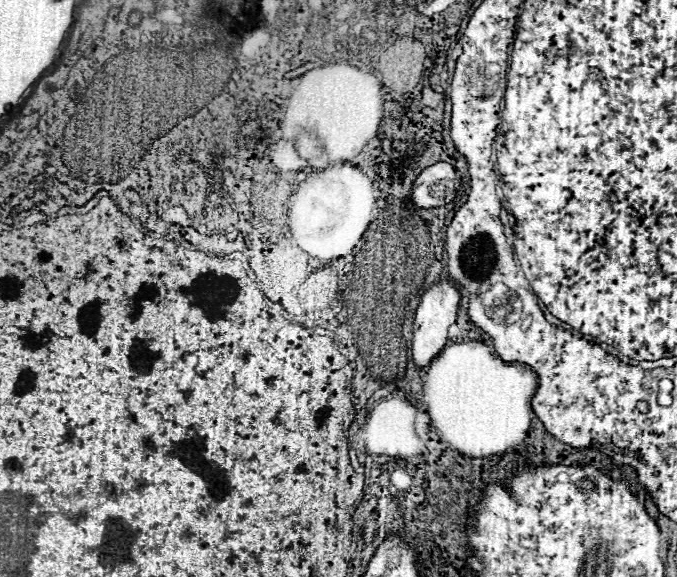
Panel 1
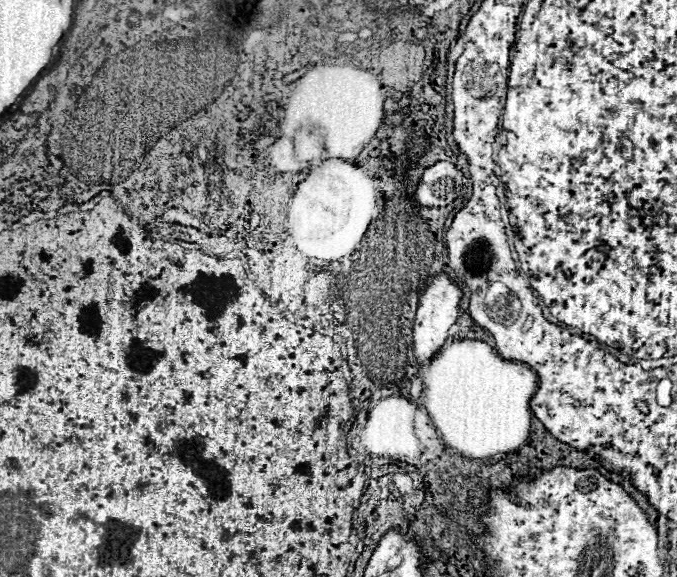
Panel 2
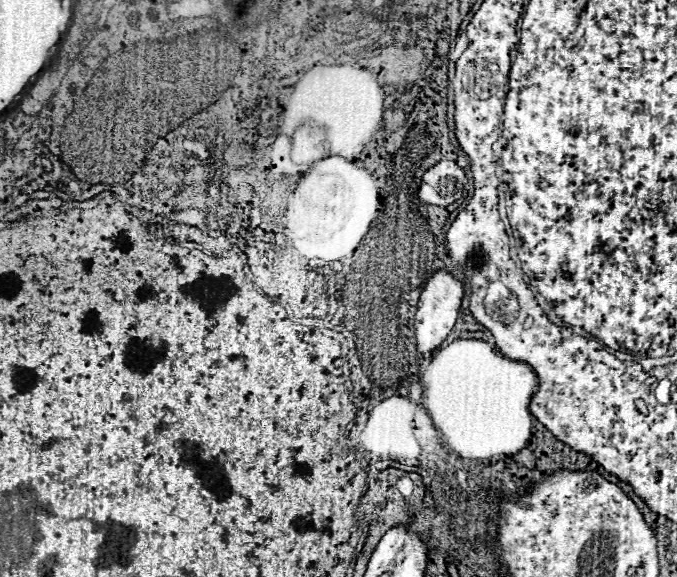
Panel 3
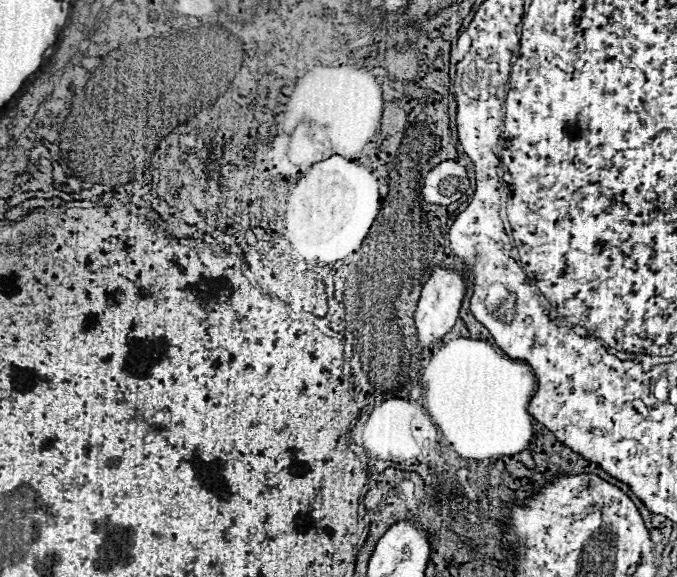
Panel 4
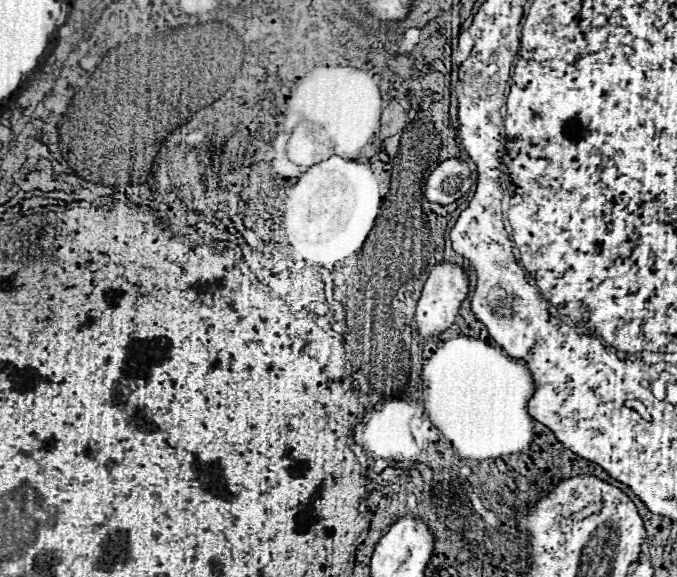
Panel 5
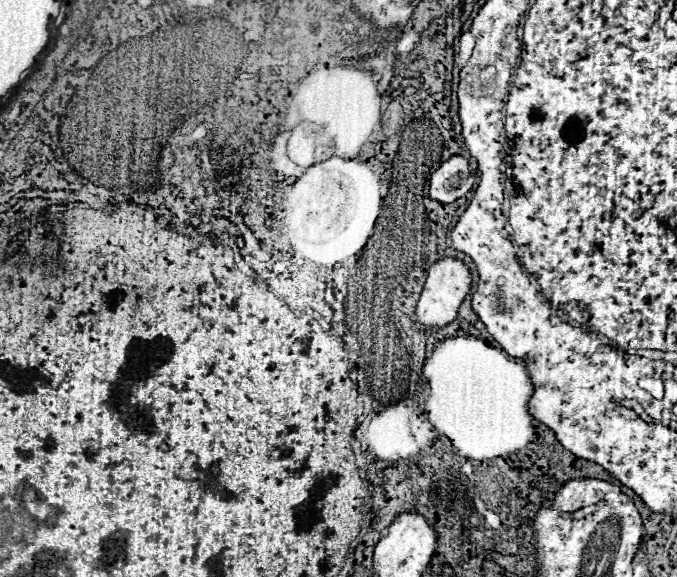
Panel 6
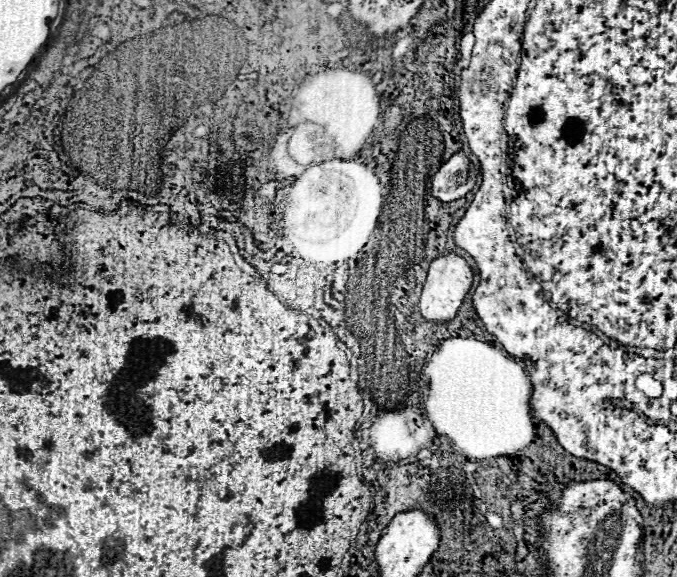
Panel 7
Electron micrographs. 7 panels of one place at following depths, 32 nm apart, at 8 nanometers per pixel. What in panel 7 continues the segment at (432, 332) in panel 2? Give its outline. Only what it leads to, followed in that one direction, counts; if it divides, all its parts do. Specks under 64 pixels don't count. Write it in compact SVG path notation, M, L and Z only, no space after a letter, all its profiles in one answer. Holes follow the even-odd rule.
M444 252L442 256L434 258L430 268L428 268L428 278L420 296L420 314L424 320L432 320L432 322L448 322L456 316L466 292L470 290L470 284L474 280L474 272L468 266L468 262L454 254L454 252Z

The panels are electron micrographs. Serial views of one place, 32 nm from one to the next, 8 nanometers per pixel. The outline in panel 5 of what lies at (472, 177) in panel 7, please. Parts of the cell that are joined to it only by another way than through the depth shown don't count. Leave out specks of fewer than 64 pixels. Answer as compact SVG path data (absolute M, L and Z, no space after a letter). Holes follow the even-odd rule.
M450 158L442 162L426 180L426 198L442 206L462 198L472 186L470 168L460 158Z

